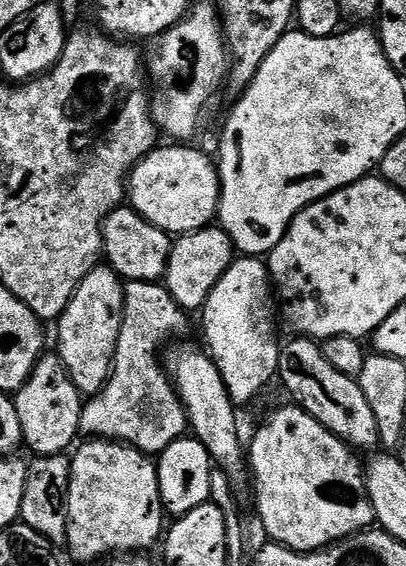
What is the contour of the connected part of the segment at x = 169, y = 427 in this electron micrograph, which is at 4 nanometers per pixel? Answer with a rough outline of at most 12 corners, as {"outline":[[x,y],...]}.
{"outline":[[128,281],[106,385],[80,430],[157,455],[188,429],[160,360],[190,321]]}

